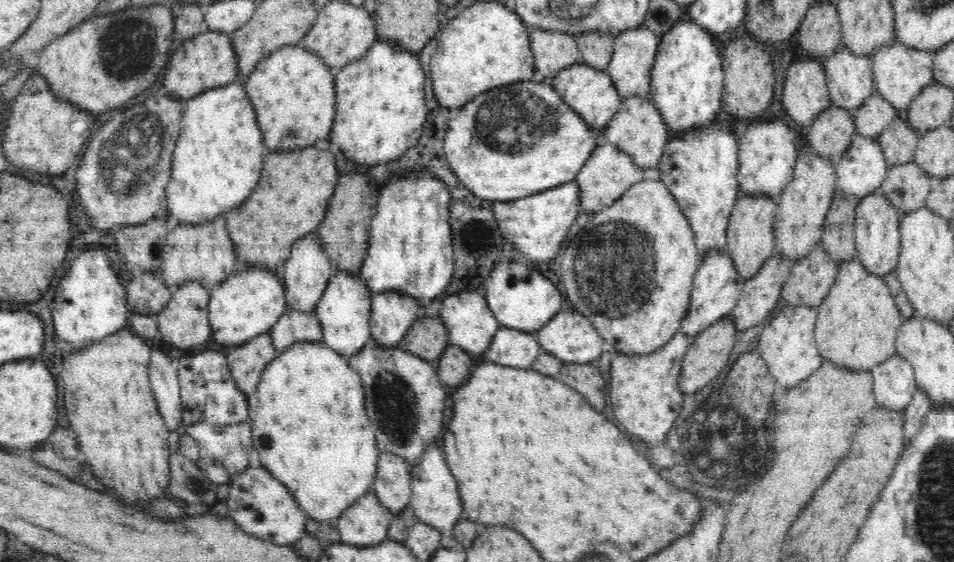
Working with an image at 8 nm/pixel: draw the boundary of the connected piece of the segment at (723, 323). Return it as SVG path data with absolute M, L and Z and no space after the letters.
M726 316L722 320L718 320L716 324L706 328L704 332L694 336L694 341L688 347L687 354L683 358L679 378L680 389L685 396L700 391L700 388L706 387L707 384L711 383L711 380L714 380L722 372L722 368L726 366L726 362L734 350L737 334L739 331L736 329L733 320L730 316Z

